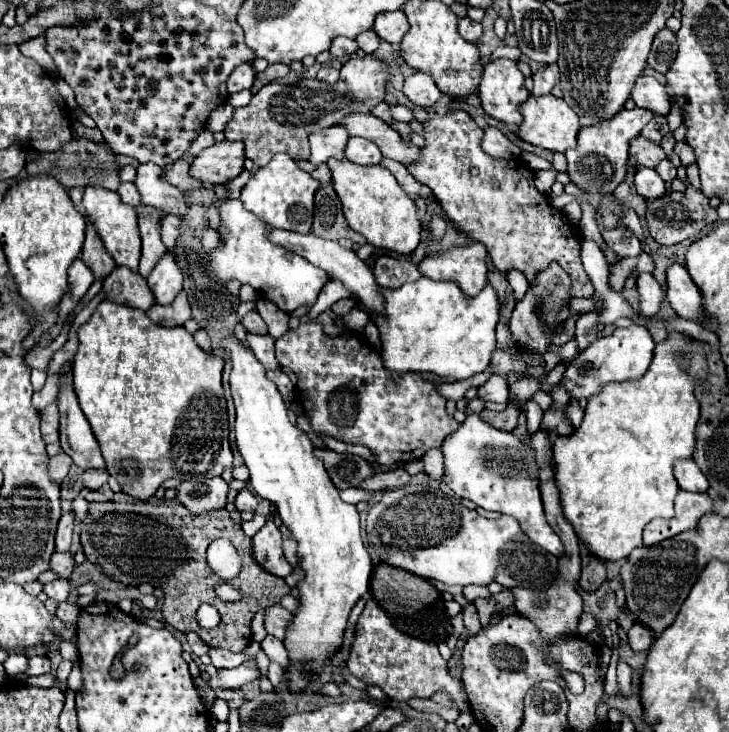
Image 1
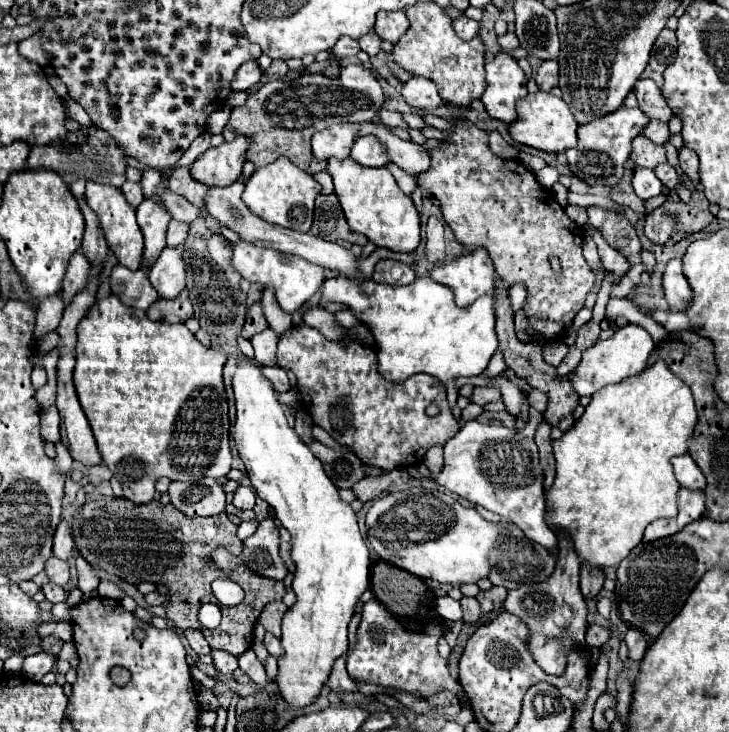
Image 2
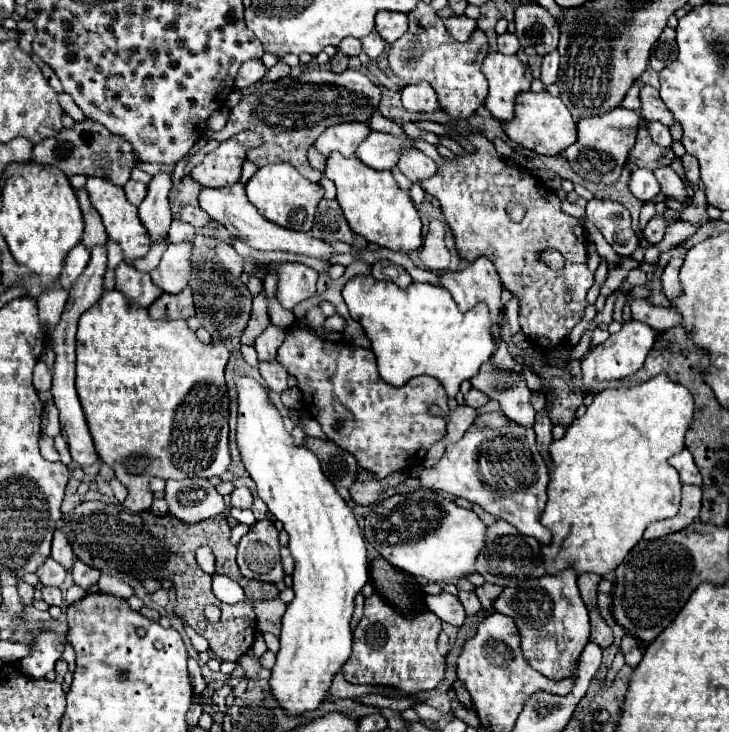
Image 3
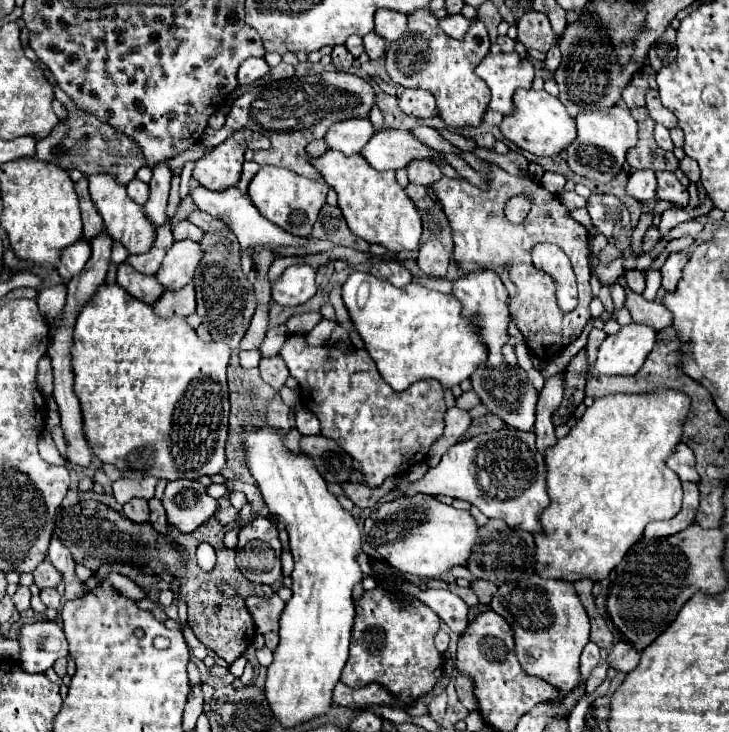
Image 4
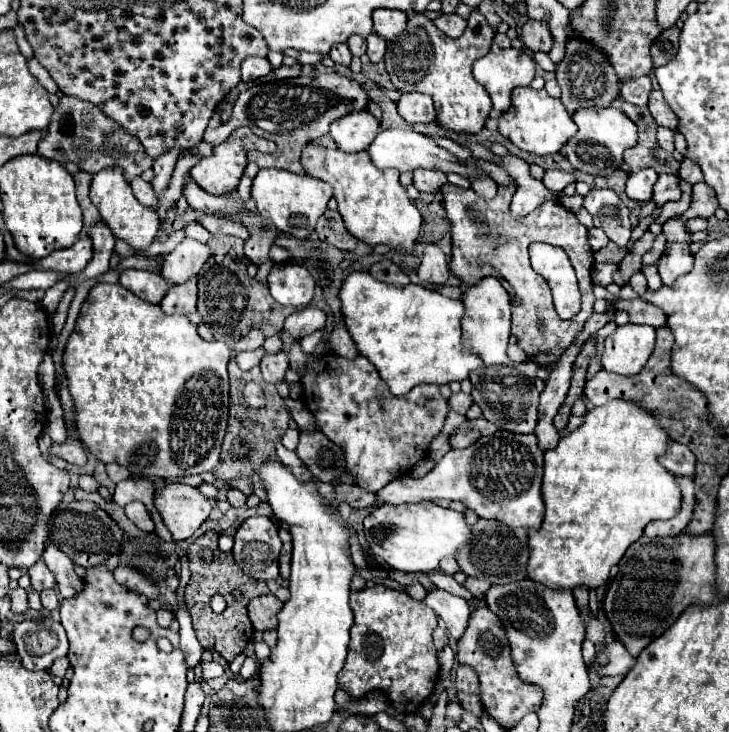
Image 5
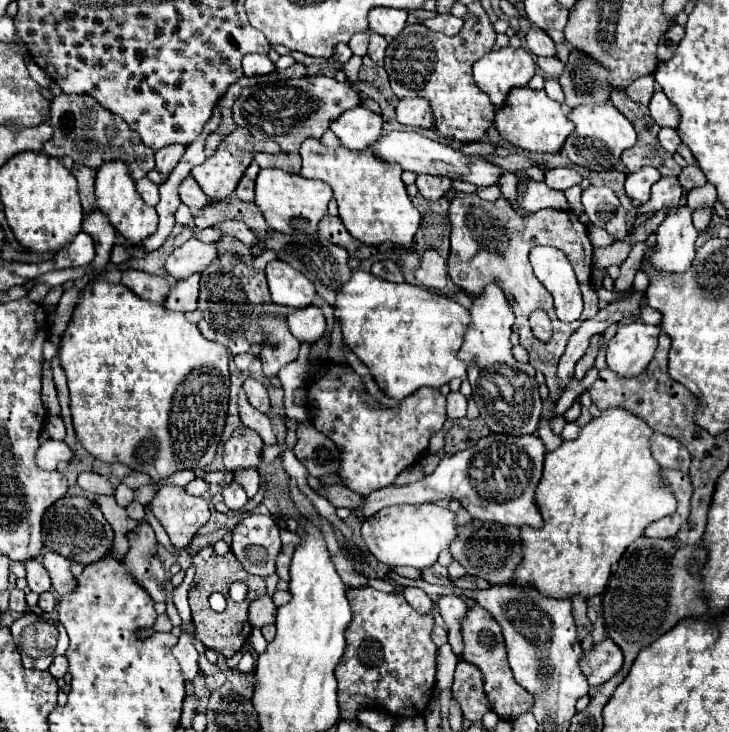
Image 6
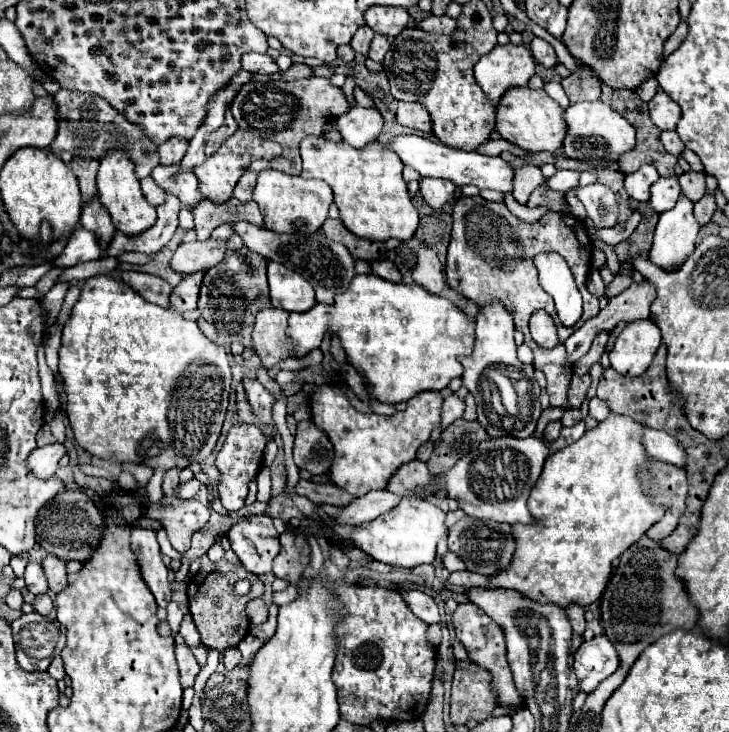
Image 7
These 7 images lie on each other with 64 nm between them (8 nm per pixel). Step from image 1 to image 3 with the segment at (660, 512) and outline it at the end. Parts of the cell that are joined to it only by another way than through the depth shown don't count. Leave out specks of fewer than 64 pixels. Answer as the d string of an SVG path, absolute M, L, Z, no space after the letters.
M660 374L660 378L652 378L634 388L604 390L596 394L586 414L568 426L566 436L552 442L550 458L554 468L550 474L548 504L540 518L542 526L552 532L552 540L542 544L546 574L552 576L572 568L578 576L584 572L606 576L628 556L628 550L642 540L650 522L678 514L682 484L678 472L668 464L668 458L684 448L684 436L692 422L692 414L692 394Z

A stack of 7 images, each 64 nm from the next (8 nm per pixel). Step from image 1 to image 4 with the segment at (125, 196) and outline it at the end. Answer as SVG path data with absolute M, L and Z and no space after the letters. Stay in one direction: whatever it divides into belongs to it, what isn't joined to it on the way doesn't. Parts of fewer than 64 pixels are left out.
M132 180L128 186L128 196L136 202L136 204L144 204L150 196L150 190L148 190L148 184L146 182L140 182L140 180Z

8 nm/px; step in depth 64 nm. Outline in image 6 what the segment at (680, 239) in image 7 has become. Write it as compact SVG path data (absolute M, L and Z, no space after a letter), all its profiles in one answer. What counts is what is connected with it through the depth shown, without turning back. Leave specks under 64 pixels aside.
M678 206L666 212L664 222L656 228L656 250L650 264L664 272L684 272L694 260L694 242L698 230L692 224L692 208Z

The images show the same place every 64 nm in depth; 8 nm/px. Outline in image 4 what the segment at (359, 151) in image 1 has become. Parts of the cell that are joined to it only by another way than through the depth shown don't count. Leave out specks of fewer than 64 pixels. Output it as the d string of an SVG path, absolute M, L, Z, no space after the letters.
M378 130L364 146L362 156L376 170L400 170L414 160L438 162L432 156L432 148L420 142L408 130Z

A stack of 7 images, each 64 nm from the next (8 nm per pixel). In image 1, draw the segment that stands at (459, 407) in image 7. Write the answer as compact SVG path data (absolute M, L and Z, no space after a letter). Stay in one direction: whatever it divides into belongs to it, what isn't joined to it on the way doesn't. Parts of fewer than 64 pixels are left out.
M494 374L486 384L482 384L478 388L478 398L484 400L484 402L488 402L488 400L508 402L508 382L502 376Z

